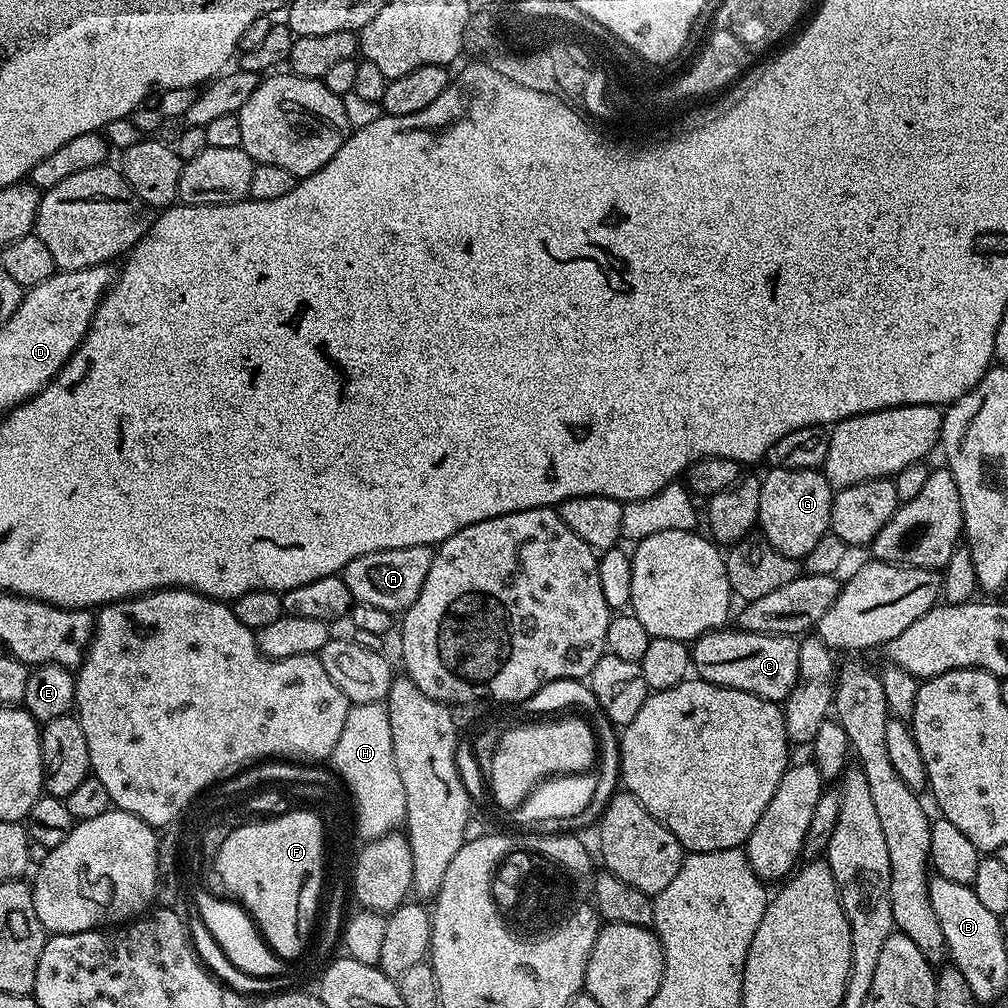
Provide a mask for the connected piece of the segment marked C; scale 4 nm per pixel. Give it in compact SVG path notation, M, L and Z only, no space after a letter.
M739 630L728 631L705 632L691 645L695 675L711 684L742 690L746 694L754 694L767 700L777 702L787 700L800 680L798 664L800 646L797 637L771 636Z

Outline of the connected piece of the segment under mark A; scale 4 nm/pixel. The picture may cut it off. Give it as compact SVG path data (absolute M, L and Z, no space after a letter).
M427 544L362 554L347 564L342 575L346 586L350 586L350 594L355 603L378 606L378 610L393 614L403 614L418 598L426 582L426 574L430 574L432 554L433 549Z

